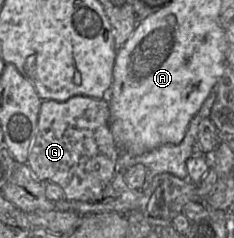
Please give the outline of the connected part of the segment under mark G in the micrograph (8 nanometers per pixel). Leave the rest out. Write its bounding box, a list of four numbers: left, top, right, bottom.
[26,95,119,201]

